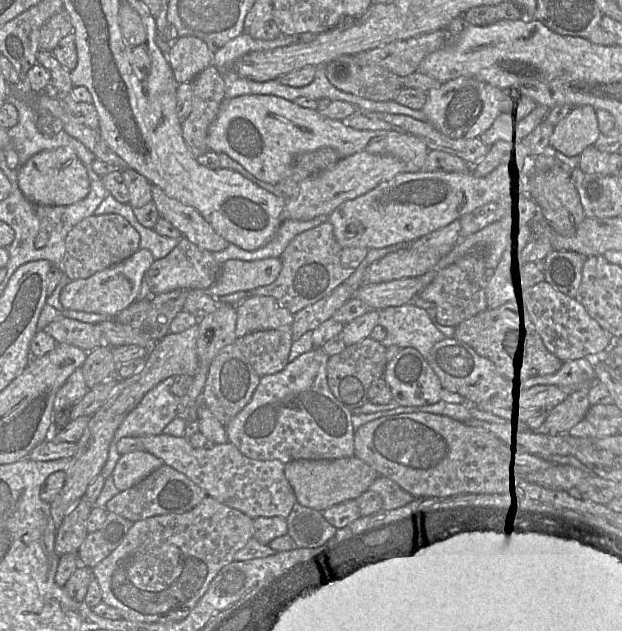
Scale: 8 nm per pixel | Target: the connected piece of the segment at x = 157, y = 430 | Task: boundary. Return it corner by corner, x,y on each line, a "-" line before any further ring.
174,376
168,377
154,388
148,391
140,403
126,416
115,432
109,447
108,459
101,470
101,475
105,478
112,476
113,470
121,454
117,450
117,443
123,437
141,437
158,435
163,433
164,428
175,418
180,417
186,406
181,397
171,393
170,388
174,384

